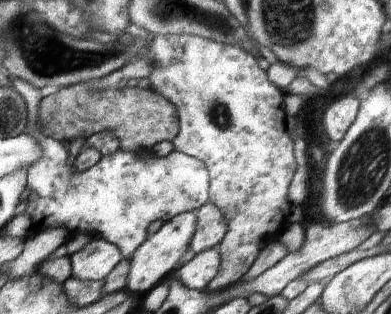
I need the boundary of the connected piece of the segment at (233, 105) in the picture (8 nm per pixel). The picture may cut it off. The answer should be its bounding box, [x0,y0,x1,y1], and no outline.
[142,34,297,291]

